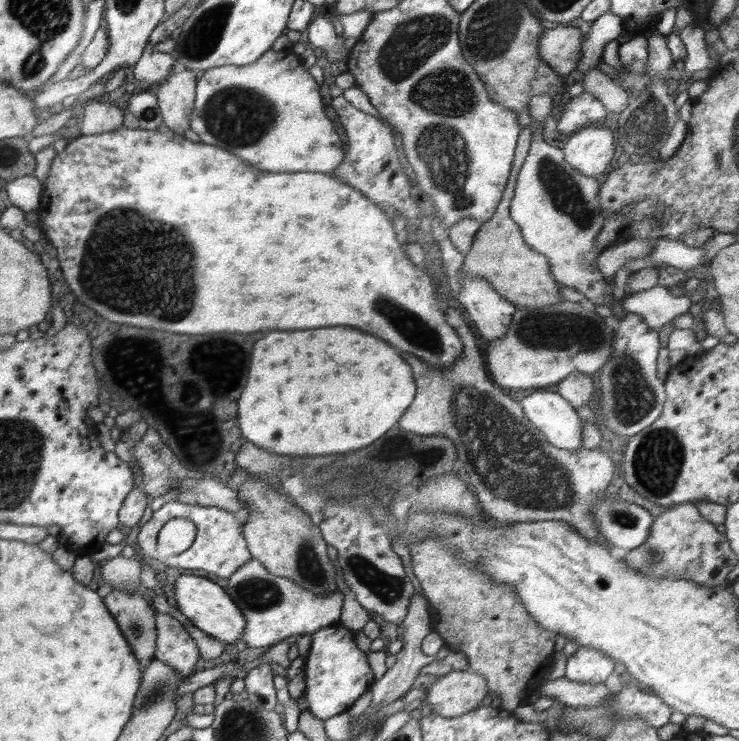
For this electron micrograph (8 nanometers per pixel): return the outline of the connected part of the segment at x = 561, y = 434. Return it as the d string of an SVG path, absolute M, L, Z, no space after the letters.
M544 388L526 396L520 405L530 423L534 424L549 444L572 453L578 453L583 448L582 428L585 422L560 394L549 392Z

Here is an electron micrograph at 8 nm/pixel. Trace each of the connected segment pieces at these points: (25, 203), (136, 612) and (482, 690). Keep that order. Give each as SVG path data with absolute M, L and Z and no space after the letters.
M26 175L6 182L8 200L23 210L24 214L38 210L43 184L35 176Z
M113 590L103 597L103 601L140 665L148 667L155 660L156 654L156 610L140 592L128 594Z
M469 669L439 676L425 689L431 712L446 718L474 710L480 706L488 690L484 676Z

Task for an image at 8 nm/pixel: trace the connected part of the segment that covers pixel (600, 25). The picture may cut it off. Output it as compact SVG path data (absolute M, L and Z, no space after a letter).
M608 11L593 20L590 30L582 36L582 57L578 59L576 72L587 73L603 58L603 52L612 40L623 32L620 16Z

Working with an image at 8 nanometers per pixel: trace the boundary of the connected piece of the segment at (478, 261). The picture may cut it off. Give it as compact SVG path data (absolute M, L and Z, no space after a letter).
M532 126L521 128L518 140L516 140L510 179L506 190L504 190L502 200L497 204L497 208L494 214L490 216L490 220L486 220L480 230L476 232L474 242L472 242L470 250L465 254L465 259L461 266L466 275L486 279L494 287L494 291L519 308L550 306L562 302L560 286L550 272L548 257L536 252L526 244L520 227L512 220L509 213L517 184L518 172L530 150L533 129Z

